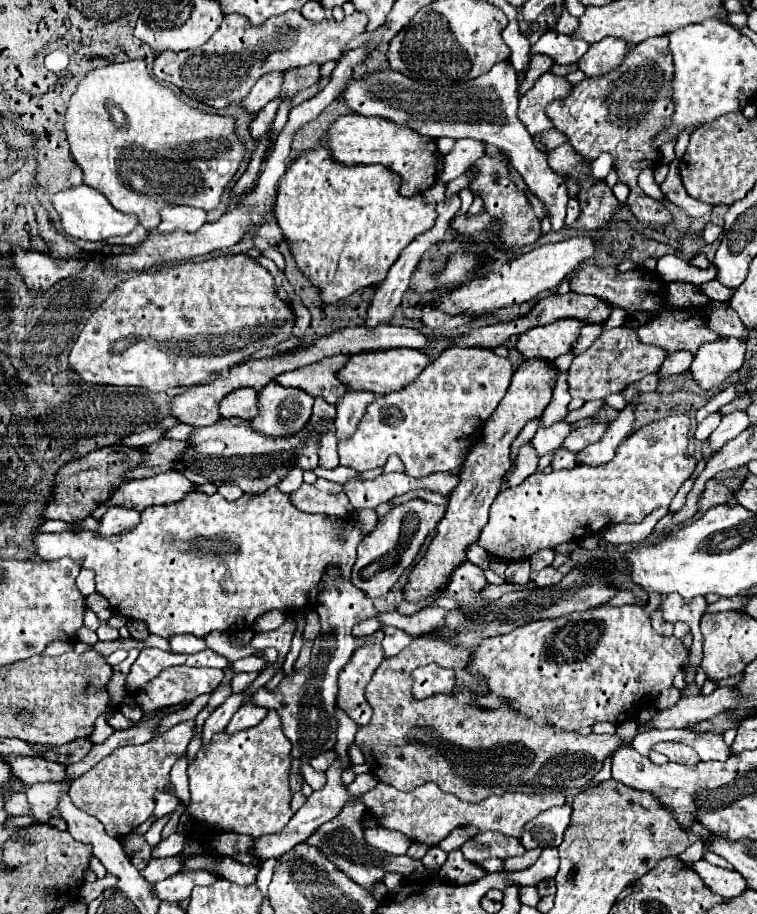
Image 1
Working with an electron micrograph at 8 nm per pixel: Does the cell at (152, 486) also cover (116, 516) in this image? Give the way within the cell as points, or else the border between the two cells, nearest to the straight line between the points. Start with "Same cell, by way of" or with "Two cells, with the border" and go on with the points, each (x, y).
Two cells, with the border (100, 521), (103, 518), (103, 515), (106, 513), (106, 508), (109, 508), (111, 505), (124, 505), (125, 507), (134, 507), (136, 510), (142, 511)

